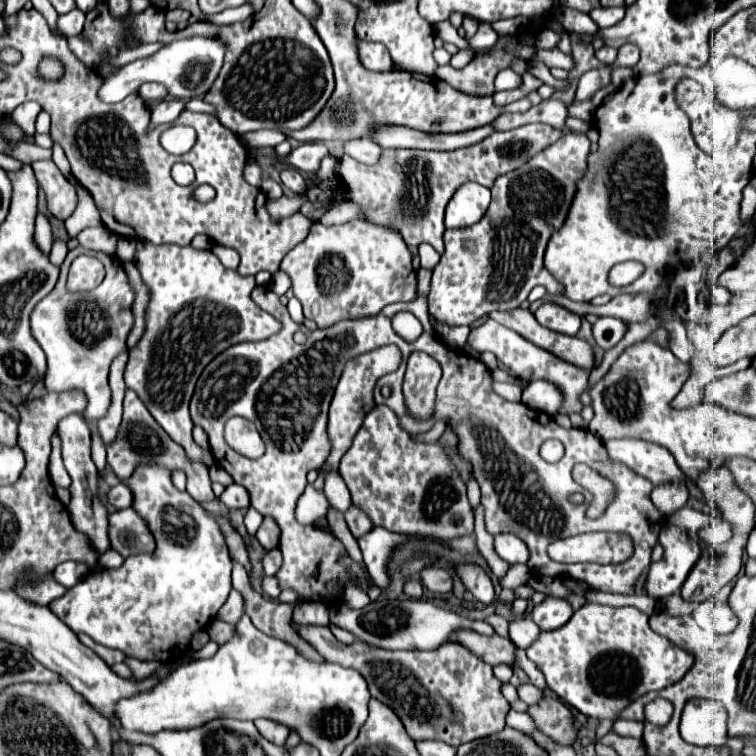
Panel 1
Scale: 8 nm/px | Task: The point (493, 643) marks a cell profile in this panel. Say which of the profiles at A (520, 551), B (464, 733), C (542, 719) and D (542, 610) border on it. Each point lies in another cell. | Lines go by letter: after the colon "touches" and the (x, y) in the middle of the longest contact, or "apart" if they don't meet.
A: apart
B: touches (472, 652)
C: apart
D: apart

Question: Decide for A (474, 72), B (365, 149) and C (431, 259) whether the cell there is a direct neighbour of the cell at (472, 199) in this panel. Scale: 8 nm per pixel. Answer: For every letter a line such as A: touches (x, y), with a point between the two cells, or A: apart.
A: apart
B: apart
C: apart

